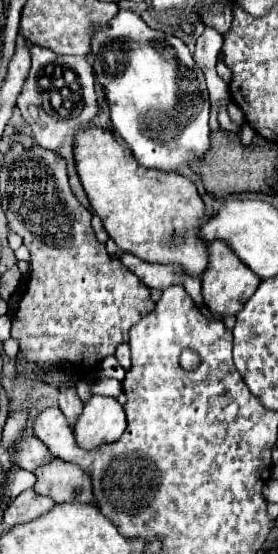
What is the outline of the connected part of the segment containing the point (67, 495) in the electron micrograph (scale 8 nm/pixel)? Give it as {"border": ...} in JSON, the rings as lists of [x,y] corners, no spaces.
{"border":[[[54,460],[46,466],[36,468],[34,490],[54,502],[94,502],[90,476],[76,464]]]}

